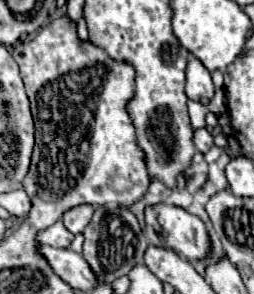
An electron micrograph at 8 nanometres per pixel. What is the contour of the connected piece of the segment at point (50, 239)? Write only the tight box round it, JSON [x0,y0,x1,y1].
[36,220,72,248]

